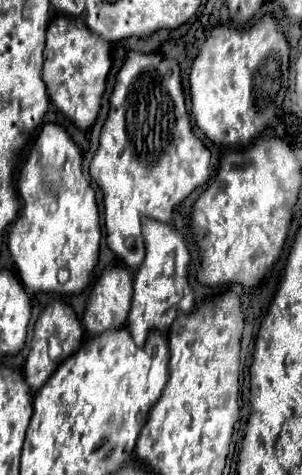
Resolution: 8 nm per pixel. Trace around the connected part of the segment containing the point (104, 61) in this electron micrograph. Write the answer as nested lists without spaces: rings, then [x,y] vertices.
[[[55,17],[47,29],[47,49],[43,63],[43,81],[49,91],[51,103],[59,113],[69,117],[77,129],[87,131],[101,113],[101,101],[111,71],[109,43],[97,37],[83,25],[81,19]]]

